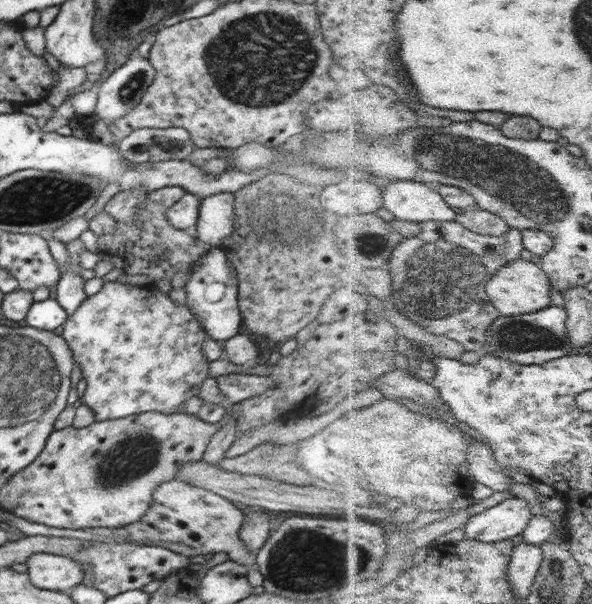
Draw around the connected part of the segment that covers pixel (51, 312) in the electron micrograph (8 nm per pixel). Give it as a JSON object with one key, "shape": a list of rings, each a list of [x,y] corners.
{"shape":[[[49,298],[34,301],[24,320],[30,327],[53,331],[67,322],[68,314],[56,299]]]}

